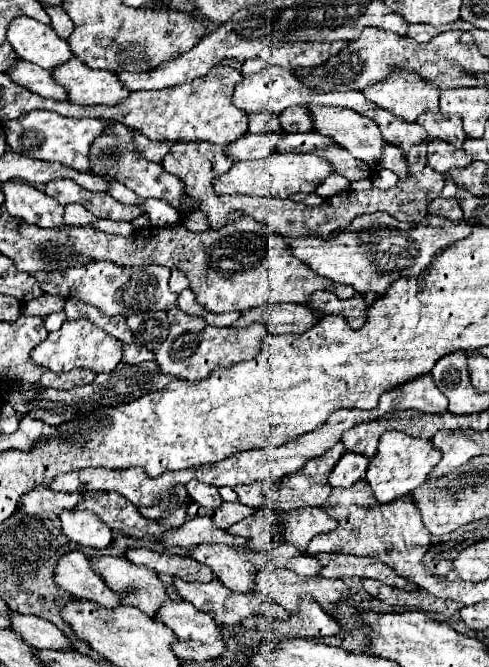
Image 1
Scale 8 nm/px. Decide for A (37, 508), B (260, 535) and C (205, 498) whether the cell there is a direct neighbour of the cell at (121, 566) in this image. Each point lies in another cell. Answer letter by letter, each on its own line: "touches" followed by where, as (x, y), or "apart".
A: apart
B: apart
C: apart

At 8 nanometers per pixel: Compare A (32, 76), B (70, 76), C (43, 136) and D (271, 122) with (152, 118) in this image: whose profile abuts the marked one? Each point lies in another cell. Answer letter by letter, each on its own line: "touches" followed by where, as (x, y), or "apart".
A: touches (52, 98)
B: touches (97, 104)
C: touches (76, 117)
D: touches (247, 123)

